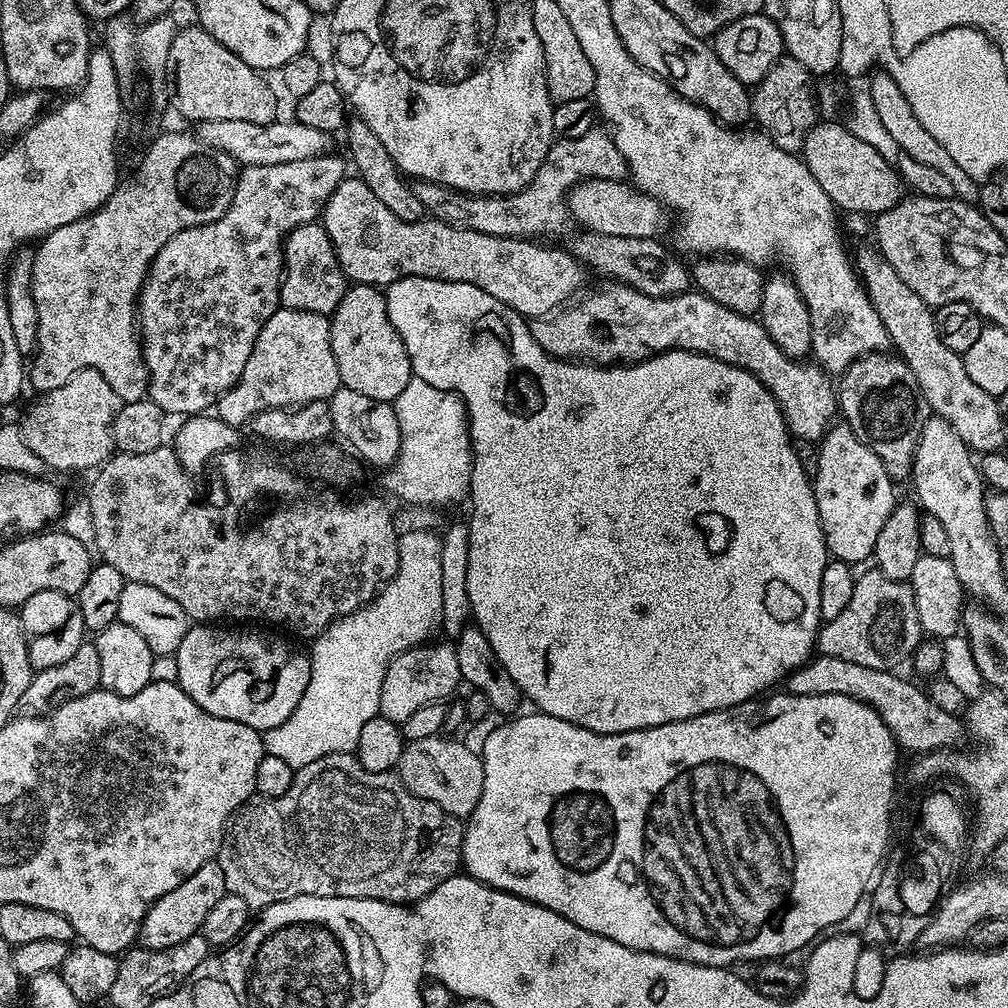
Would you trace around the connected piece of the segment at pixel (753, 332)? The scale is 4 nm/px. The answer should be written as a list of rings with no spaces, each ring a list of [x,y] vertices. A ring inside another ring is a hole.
[[[604,282],[601,288],[594,289],[585,300],[579,300],[565,307],[555,318],[544,318],[531,325],[532,337],[559,360],[591,362],[597,366],[627,366],[649,360],[651,356],[660,356],[664,352],[697,352],[703,356],[718,358],[730,366],[738,366],[762,381],[783,409],[784,421],[795,439],[817,443],[837,419],[837,391],[833,381],[832,384],[829,381],[829,375],[818,364],[790,359],[770,338],[759,319],[726,310],[726,306],[714,302],[699,290],[689,290],[668,297],[651,297],[626,283]]]

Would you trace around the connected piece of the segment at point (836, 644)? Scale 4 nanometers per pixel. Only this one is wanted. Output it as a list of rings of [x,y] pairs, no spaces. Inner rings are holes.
[[[872,570],[865,576],[856,576],[854,594],[850,606],[838,614],[838,618],[827,621],[816,637],[816,648],[819,655],[830,658],[843,658],[846,662],[855,662],[858,666],[871,666],[874,670],[887,672],[899,669],[904,659],[911,657],[922,643],[922,633],[918,622],[918,606],[914,606],[914,594],[911,583],[886,578],[879,570]]]

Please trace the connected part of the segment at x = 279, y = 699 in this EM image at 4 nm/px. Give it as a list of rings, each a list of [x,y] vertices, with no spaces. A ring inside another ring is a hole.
[[[192,626],[182,638],[174,653],[177,660],[175,683],[202,710],[218,718],[242,722],[257,730],[267,730],[282,726],[298,706],[306,686],[310,682],[311,659],[295,652],[280,640],[259,636],[256,632],[231,632],[228,626]]]

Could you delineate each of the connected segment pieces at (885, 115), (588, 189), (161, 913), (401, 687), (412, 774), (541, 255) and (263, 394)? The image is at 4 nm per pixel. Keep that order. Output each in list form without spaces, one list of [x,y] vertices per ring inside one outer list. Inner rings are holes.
[[[878,70],[872,75],[874,76],[870,82],[870,87],[868,87],[868,93],[887,133],[898,144],[901,152],[909,154],[910,158],[915,158],[918,162],[925,163],[926,166],[931,166],[941,171],[949,181],[950,186],[953,187],[955,199],[964,201],[967,204],[976,204],[980,199],[979,183],[970,178],[968,173],[961,169],[951,155],[922,126],[922,122],[919,122],[914,110],[911,109],[909,102],[906,101],[906,96],[902,94],[898,84],[894,82],[891,73]]]
[[[584,180],[569,192],[567,202],[571,219],[577,220],[581,229],[598,234],[655,240],[664,236],[670,219],[668,209],[655,198],[618,180]]]
[[[215,859],[208,860],[198,866],[198,870],[191,872],[181,884],[174,886],[174,890],[162,894],[162,898],[148,906],[148,911],[143,913],[141,919],[144,921],[140,924],[139,943],[145,948],[162,950],[186,942],[186,938],[201,931],[206,914],[210,912],[214,902],[218,902],[218,898],[225,894],[222,866]]]
[[[425,642],[418,648],[406,650],[390,662],[382,678],[379,715],[392,720],[395,724],[403,725],[404,720],[414,714],[414,710],[422,710],[422,706],[427,704],[447,701],[447,696],[456,687],[461,687],[458,654],[455,647],[451,643],[432,643]]]
[[[443,735],[409,741],[400,756],[396,772],[401,785],[408,792],[434,802],[442,810],[461,820],[472,815],[478,798],[481,797],[482,782],[485,781],[481,755],[460,742],[446,739]]]
[[[346,178],[330,194],[322,213],[322,223],[336,251],[341,269],[349,281],[358,284],[387,286],[407,276],[470,282],[486,290],[486,294],[494,294],[498,302],[510,306],[519,316],[544,318],[567,305],[577,295],[575,292],[584,280],[585,269],[568,250],[563,252],[560,248],[543,248],[540,245],[543,243],[532,240],[511,240],[505,236],[491,236],[474,230],[455,228],[431,218],[418,222],[402,222],[398,214],[386,210],[386,206],[382,206],[378,198],[374,198],[374,190],[370,190],[370,186],[366,186],[359,178]]]
[[[277,308],[276,312],[262,326],[258,338],[254,342],[254,350],[250,350],[250,362],[246,362],[246,370],[242,370],[242,378],[226,394],[222,394],[214,405],[215,415],[219,420],[233,426],[247,425],[254,414],[271,408],[299,408],[302,404],[329,400],[340,387],[338,362],[334,362],[334,350],[330,346],[332,326],[327,315],[322,313],[306,313],[297,308]]]

